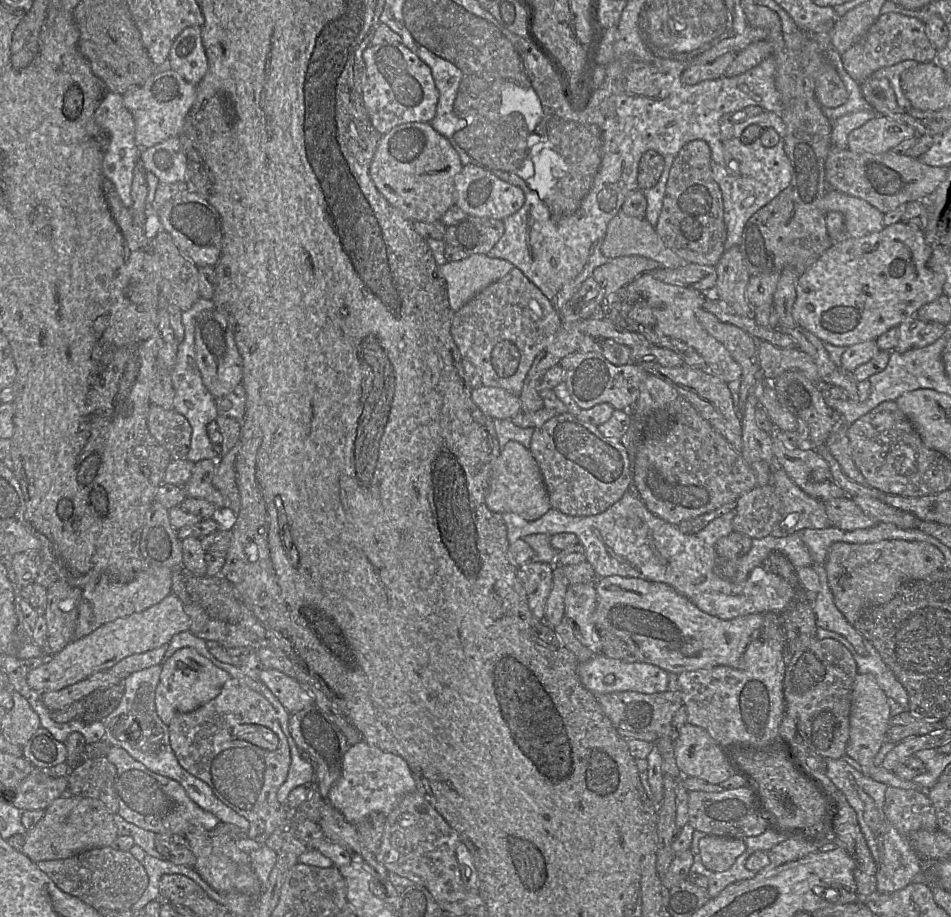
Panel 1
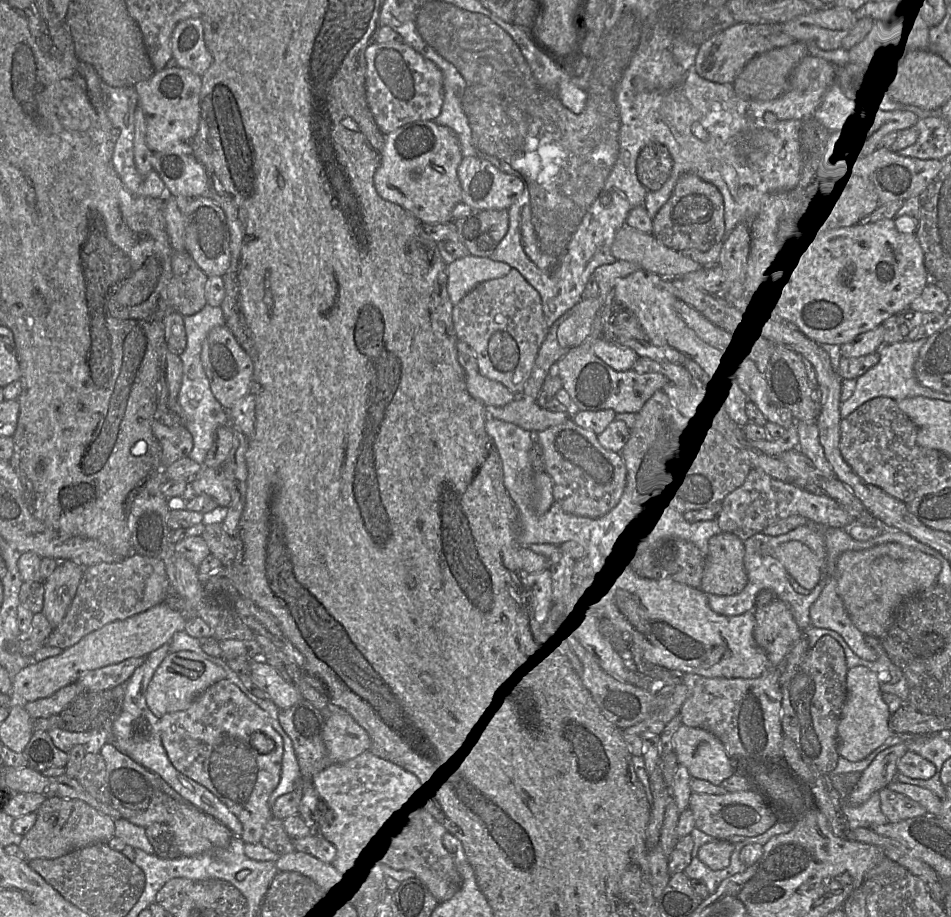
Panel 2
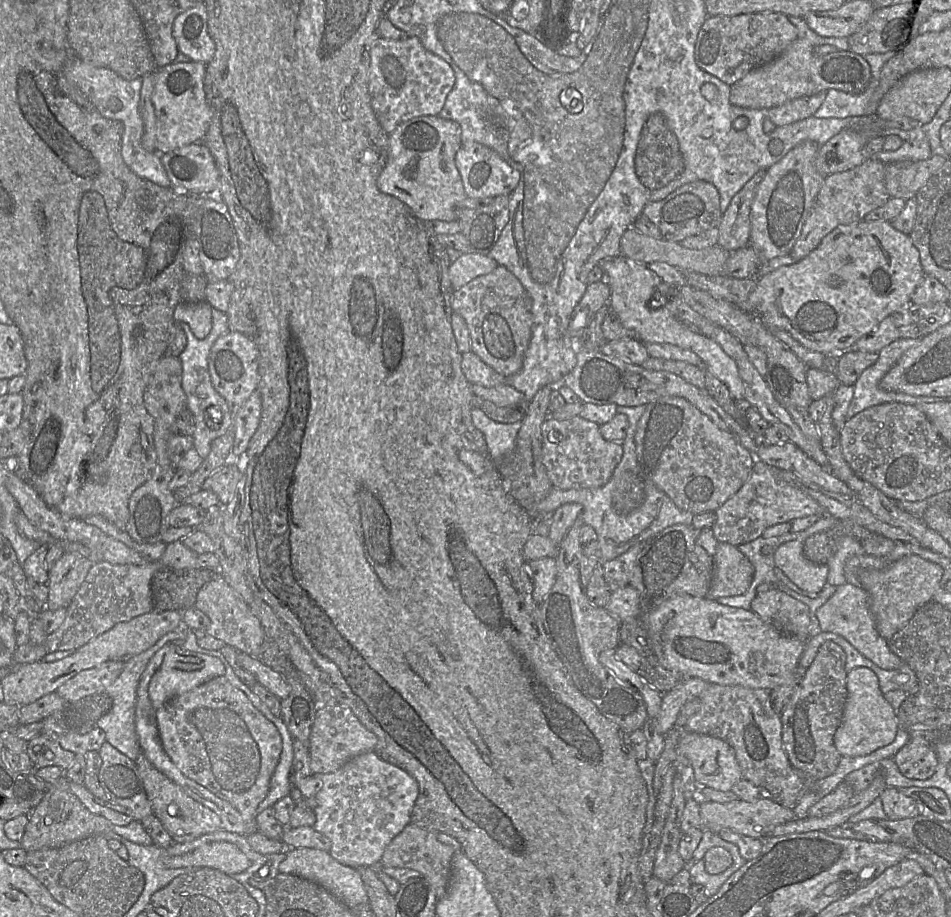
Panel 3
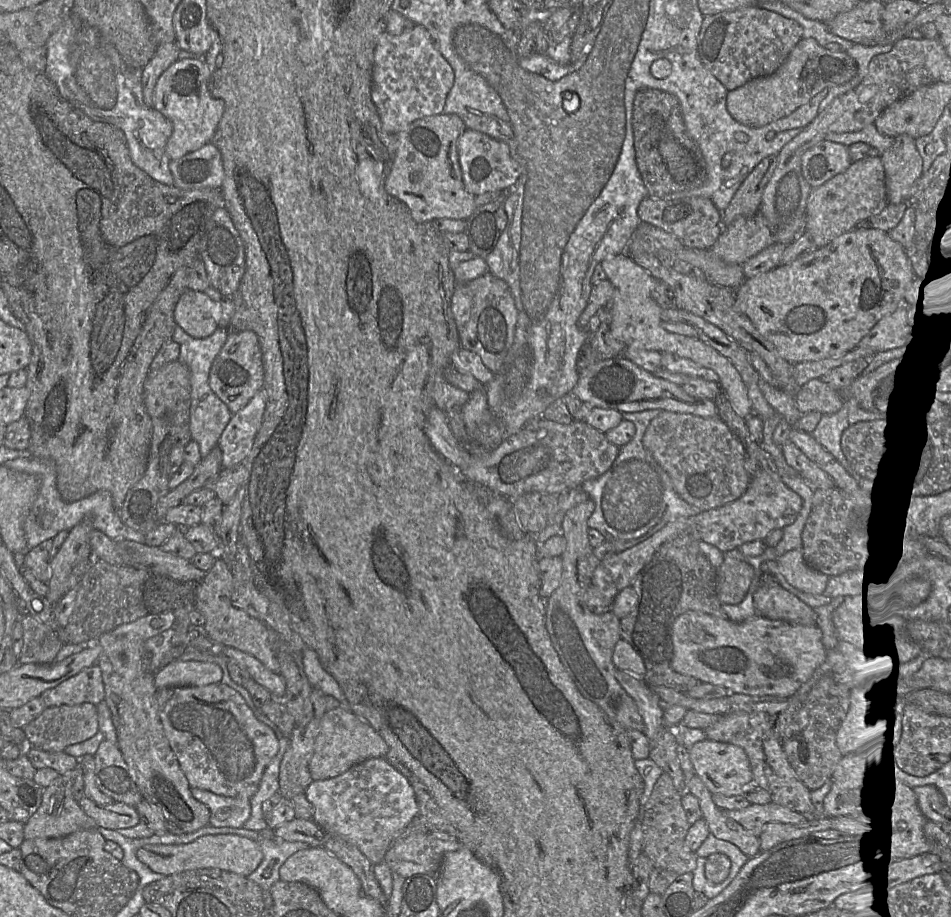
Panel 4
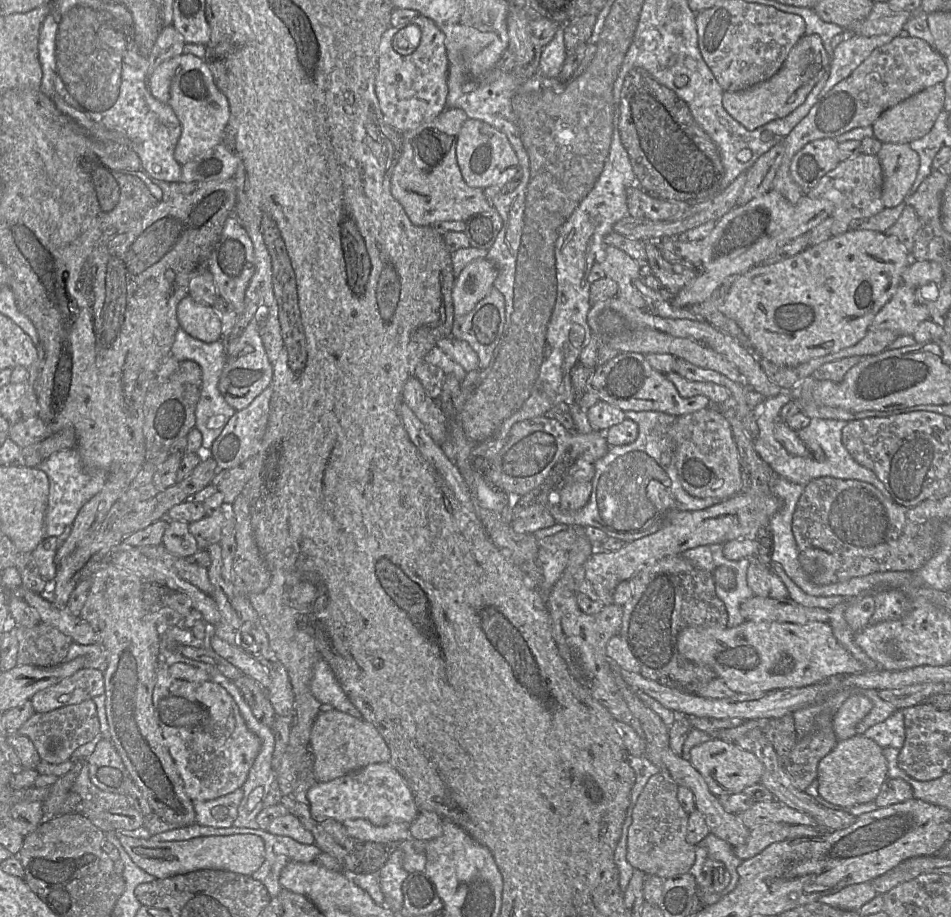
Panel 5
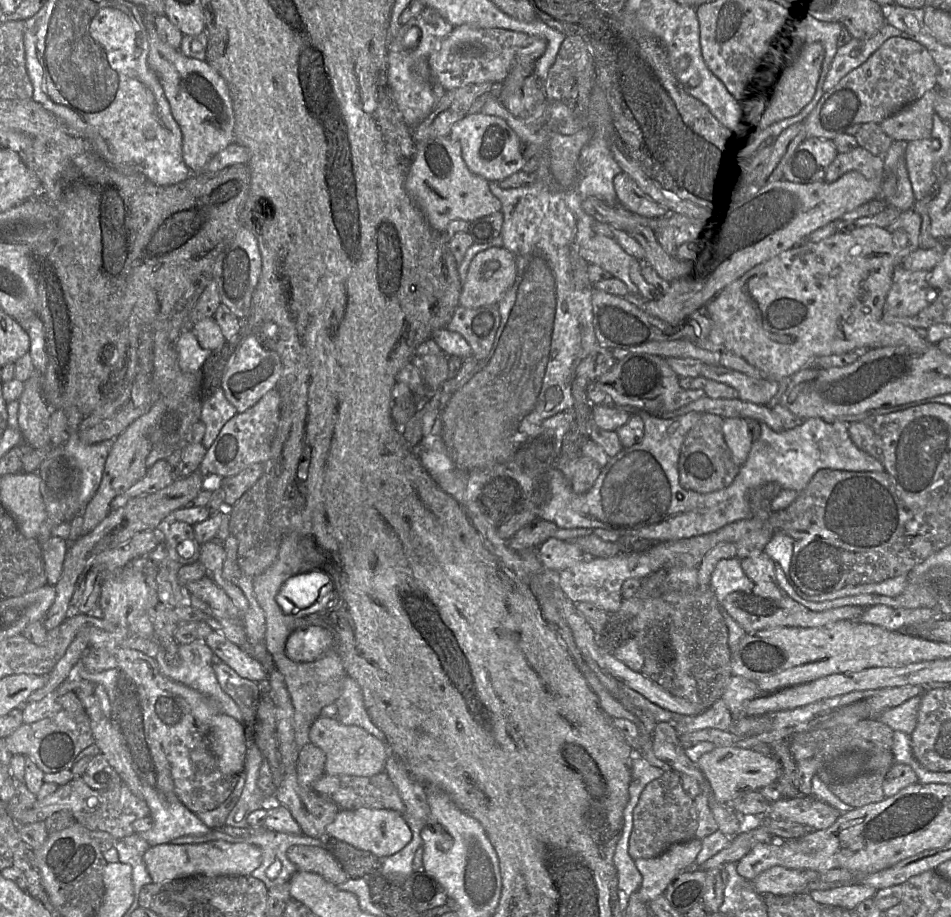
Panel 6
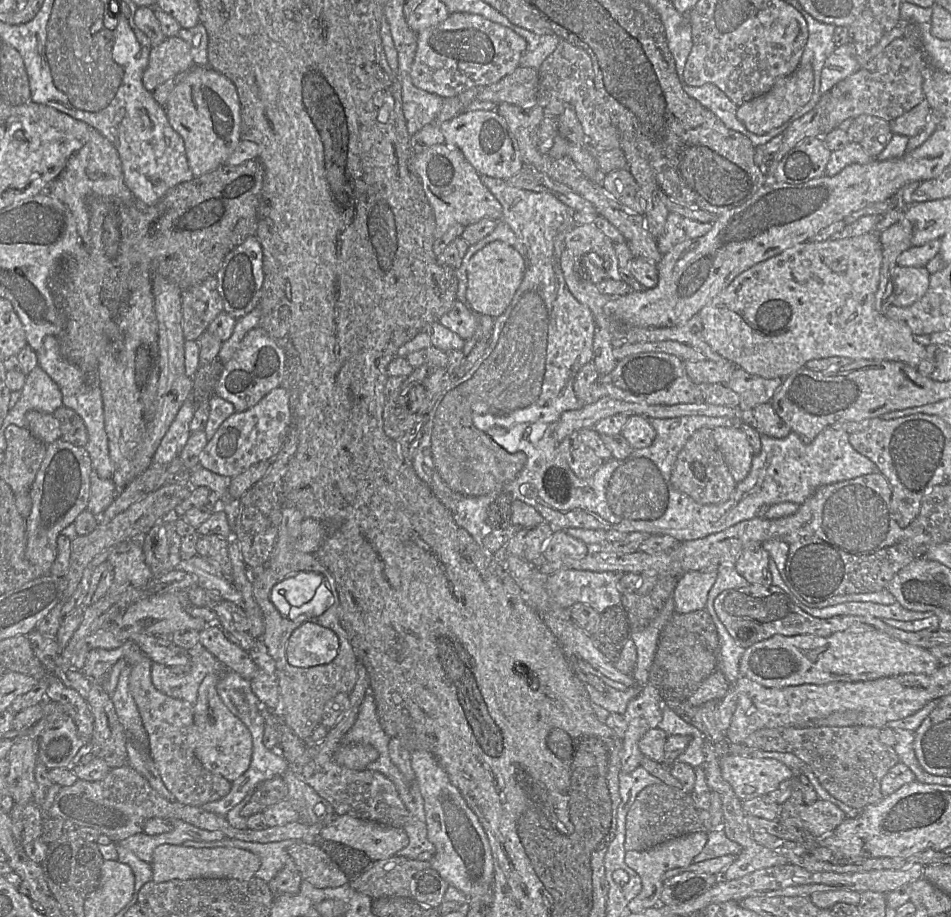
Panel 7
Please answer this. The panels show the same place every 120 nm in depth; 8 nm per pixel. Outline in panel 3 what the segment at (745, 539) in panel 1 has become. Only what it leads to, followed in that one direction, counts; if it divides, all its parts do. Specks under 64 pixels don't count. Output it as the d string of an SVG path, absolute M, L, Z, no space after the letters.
M718 543L713 555L713 573L708 597L740 596L746 593L754 579L755 568L750 560L729 543Z

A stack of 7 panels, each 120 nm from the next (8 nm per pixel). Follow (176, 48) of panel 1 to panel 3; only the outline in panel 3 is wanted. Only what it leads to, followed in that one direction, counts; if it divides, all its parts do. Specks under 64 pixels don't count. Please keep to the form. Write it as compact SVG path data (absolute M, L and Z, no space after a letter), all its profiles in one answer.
M204 2L180 13L174 20L173 36L178 51L191 61L209 63L215 54L215 42L209 34L208 14Z

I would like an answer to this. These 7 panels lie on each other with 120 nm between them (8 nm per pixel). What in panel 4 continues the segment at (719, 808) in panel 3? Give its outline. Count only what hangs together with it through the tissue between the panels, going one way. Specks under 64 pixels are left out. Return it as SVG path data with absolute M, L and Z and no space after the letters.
M774 803L750 804L740 810L724 810L726 815L742 825L747 831L759 837L763 827L772 822L798 824L807 820L806 816L785 806Z

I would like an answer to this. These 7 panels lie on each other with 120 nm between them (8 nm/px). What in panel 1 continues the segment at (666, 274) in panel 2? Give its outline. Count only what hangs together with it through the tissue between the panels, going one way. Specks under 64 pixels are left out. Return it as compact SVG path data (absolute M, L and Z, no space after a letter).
M623 211L608 224L601 250L609 259L637 255L655 260L664 268L677 268L687 263L664 244L646 218L632 217Z

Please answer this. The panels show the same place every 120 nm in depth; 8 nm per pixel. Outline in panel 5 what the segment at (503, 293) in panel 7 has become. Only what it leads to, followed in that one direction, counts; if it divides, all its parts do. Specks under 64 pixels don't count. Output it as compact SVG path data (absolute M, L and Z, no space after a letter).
M486 258L469 263L456 278L452 290L455 315L463 316L472 311L494 287L497 276L496 265Z

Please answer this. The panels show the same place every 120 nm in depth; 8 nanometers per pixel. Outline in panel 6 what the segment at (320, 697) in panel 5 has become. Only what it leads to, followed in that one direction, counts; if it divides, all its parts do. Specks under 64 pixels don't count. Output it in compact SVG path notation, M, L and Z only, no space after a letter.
M345 677L342 693L335 703L342 724L359 726L387 744L386 735L372 722L364 704L362 690L352 677Z

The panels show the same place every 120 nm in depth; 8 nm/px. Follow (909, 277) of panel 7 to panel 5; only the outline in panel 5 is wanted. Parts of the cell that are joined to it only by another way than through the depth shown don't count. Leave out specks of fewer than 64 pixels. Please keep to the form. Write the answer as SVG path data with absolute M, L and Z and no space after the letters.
M901 283L892 298L876 314L870 328L890 330L897 336L912 335L921 322L929 319L929 309L917 302L916 290Z

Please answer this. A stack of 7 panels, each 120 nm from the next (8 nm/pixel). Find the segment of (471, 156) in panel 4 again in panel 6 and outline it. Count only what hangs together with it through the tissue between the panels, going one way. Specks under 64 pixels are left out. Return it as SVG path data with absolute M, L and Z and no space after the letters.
M481 112L467 115L451 128L449 137L460 144L468 169L488 182L500 182L523 169L523 144L512 128L497 116Z

